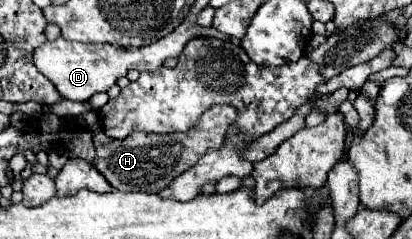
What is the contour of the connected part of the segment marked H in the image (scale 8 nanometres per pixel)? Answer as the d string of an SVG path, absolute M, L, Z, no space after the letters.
M215 105L201 115L201 121L195 129L187 133L167 133L167 135L151 135L151 133L133 133L129 139L109 139L103 131L93 135L95 159L93 165L97 171L111 183L117 191L143 191L155 193L171 183L177 175L193 167L197 159L213 147L219 147L225 139L225 133L231 123L237 121L237 109L231 105Z

